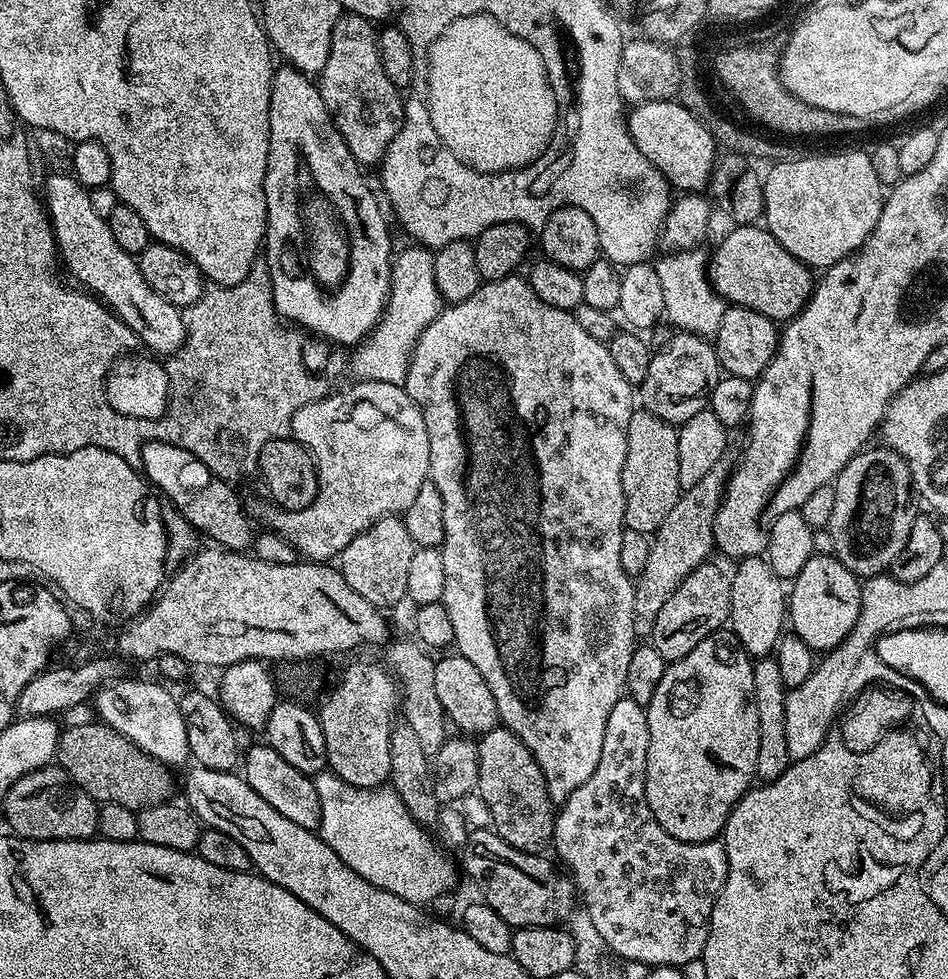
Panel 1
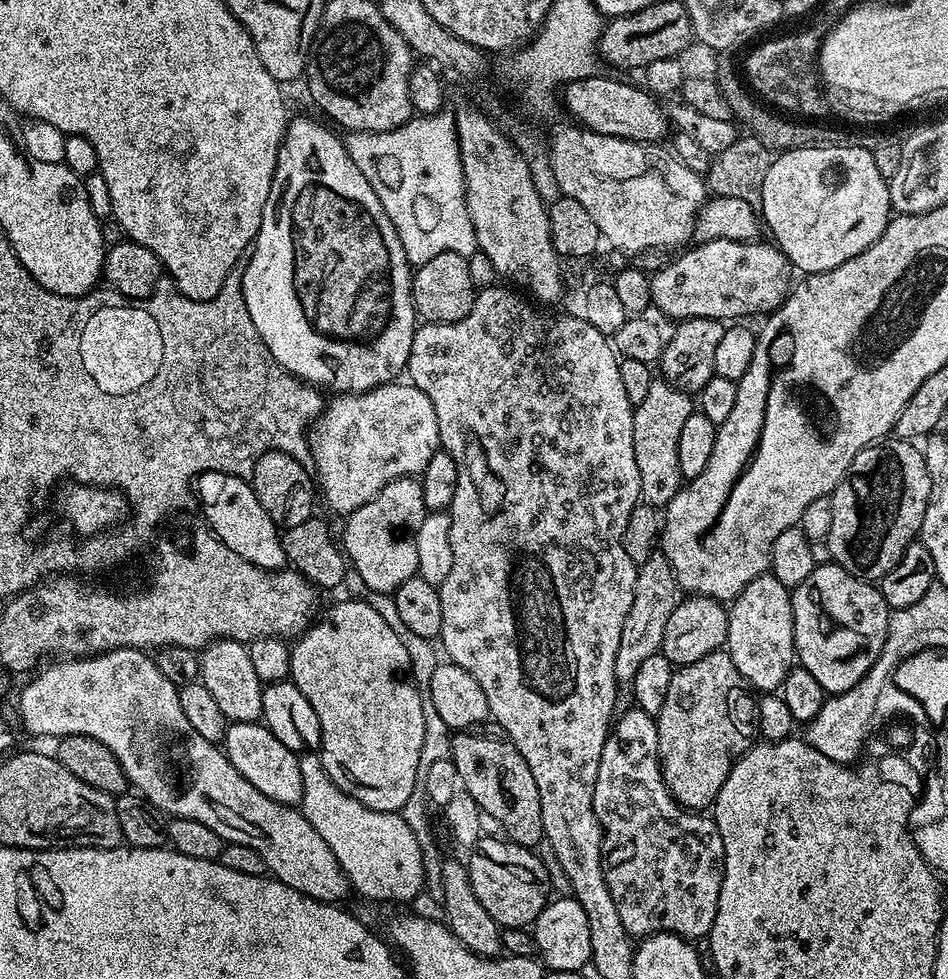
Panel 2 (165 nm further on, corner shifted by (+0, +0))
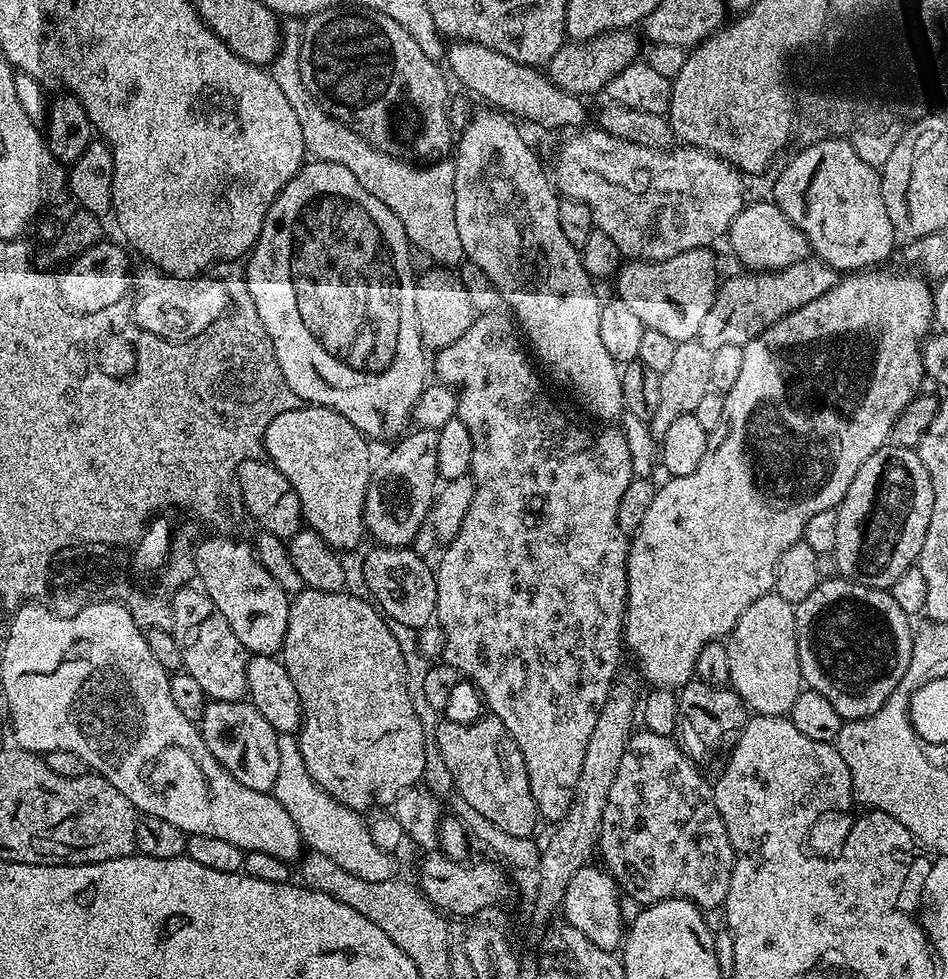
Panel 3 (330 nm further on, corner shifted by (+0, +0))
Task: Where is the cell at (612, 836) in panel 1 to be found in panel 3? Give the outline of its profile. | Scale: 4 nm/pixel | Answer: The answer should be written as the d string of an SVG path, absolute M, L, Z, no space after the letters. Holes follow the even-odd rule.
M636 730L628 739L626 754L622 754L622 763L618 766L617 776L614 777L614 786L610 786L610 798L606 798L606 810L602 814L598 837L598 856L604 859L602 864L606 871L616 879L616 887L627 899L629 896L636 903L636 906L657 904L663 900L689 900L701 910L719 909L723 905L726 894L730 890L732 847L730 846L730 838L726 834L726 826L718 814L716 803L712 797L713 785L704 776L707 775L696 767L696 763L680 749L679 743L673 737L654 734L647 730Z

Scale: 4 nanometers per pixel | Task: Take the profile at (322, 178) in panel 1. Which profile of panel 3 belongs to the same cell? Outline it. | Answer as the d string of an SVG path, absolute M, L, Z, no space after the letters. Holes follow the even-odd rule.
M313 159L305 163L304 167L286 182L286 186L278 194L278 198L270 206L266 214L266 222L256 239L256 246L247 257L248 272L246 279L250 298L254 298L254 306L258 306L258 318L262 318L262 326L266 326L266 334L274 342L274 354L278 354L278 366L282 366L282 374L286 382L290 382L290 390L298 394L301 402L318 408L329 408L342 418L349 420L358 431L363 432L369 441L388 440L395 442L405 435L406 429L412 420L412 411L416 408L418 398L426 387L424 380L424 355L426 349L420 340L420 331L414 310L414 290L416 276L412 272L412 260L408 257L410 245L408 235L398 222L396 215L389 210L378 198L374 198L358 183L358 178L346 170L346 166Z

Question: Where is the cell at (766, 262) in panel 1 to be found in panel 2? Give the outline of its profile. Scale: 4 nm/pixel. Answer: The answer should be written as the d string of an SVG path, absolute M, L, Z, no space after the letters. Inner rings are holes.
M705 240L697 248L684 252L676 261L665 263L664 267L651 273L651 307L669 316L672 322L702 318L721 322L740 322L743 316L755 312L771 314L783 304L794 284L794 269L775 243L760 244L756 240L734 242L733 240Z

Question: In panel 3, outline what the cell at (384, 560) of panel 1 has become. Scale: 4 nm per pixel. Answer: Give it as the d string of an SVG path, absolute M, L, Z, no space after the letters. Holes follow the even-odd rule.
M420 428L409 431L391 445L392 448L372 469L364 499L364 527L377 545L406 548L425 527L428 512L438 491L438 431Z

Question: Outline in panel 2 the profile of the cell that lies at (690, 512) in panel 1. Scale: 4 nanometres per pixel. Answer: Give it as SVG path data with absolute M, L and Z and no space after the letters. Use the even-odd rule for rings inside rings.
M654 554L639 565L634 582L634 602L630 602L630 614L622 622L622 638L618 638L618 654L614 654L614 674L617 685L631 685L634 674L638 674L642 662L650 654L661 651L664 646L666 622L678 603L678 585L670 562L662 554Z

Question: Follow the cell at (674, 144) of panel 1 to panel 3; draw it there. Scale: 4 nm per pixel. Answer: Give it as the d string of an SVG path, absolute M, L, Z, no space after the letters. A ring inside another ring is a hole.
M456 42L447 49L447 60L453 81L456 79L466 91L481 96L488 103L485 105L509 117L522 116L540 128L576 130L588 116L588 108L584 105L587 103L581 97L559 88L539 67L519 64L489 46L477 42Z

